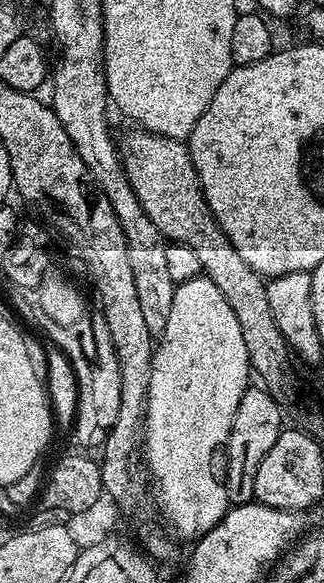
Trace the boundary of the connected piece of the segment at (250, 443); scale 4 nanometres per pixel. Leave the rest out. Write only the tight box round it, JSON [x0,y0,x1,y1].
[224,384,286,506]

